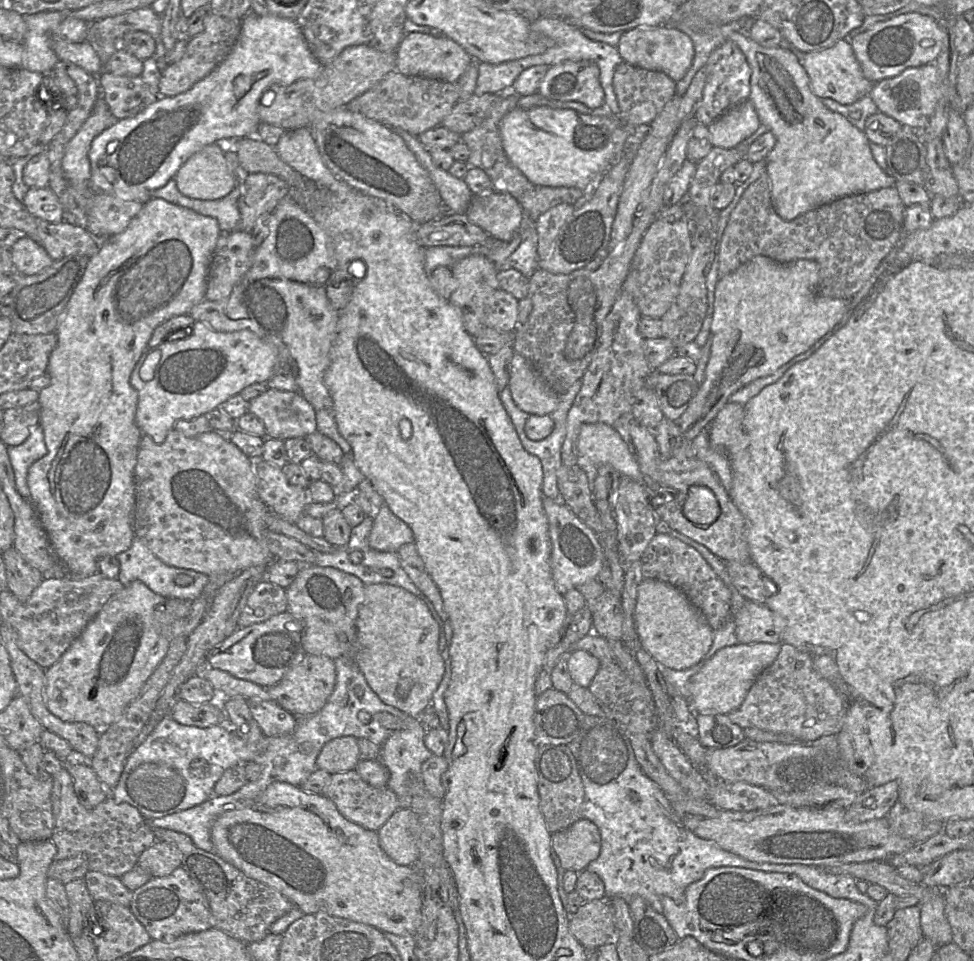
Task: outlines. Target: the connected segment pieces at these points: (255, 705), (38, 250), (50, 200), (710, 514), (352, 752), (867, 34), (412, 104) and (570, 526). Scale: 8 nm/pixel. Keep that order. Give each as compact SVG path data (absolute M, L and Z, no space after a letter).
M251 699L247 700L247 705L264 736L277 737L294 732L297 717L276 702Z
M18 234L10 251L14 271L26 276L37 274L54 262L42 246L24 234Z
M49 187L30 188L23 200L29 213L51 223L63 221L63 206Z
M692 485L683 505L685 517L697 525L709 525L720 514L720 507L713 491L705 486Z
M353 736L335 738L321 749L316 765L331 775L356 768L359 762L358 739Z
M915 12L878 22L850 40L865 78L872 83L898 76L907 68L934 63L944 42L945 33L940 24L930 16Z
M395 70L345 107L368 119L378 121L390 128L405 130L418 137L423 132L441 125L454 105L458 103L459 95L458 81L450 83L422 76L405 76Z
M543 496L551 539L550 565L556 589L564 595L573 588L598 577L602 569L603 551L595 532L582 522L560 499Z

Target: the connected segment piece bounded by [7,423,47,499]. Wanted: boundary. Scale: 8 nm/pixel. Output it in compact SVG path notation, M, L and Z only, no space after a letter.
M40 423L31 429L29 437L22 444L8 446L7 453L14 471L17 491L22 497L29 499L30 489L27 484L29 467L47 453Z

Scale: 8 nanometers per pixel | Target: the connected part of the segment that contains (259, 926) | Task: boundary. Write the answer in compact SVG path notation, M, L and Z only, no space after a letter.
M167 829L152 830L157 841L173 843L181 851L181 866L206 897L213 928L250 945L264 939L270 933L270 926L294 908L294 904L278 891L247 877L216 853L198 848L186 834Z

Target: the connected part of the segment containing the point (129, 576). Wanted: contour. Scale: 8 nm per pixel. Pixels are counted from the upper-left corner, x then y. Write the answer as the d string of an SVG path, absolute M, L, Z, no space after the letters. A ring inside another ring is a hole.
M136 535L133 538L130 548L124 552L119 553L116 555L116 557L120 564L120 571L117 576L117 580L119 580L124 586L129 585L135 580L139 580L144 583L151 591L166 598L177 598L193 602L202 594L203 588L209 580L207 575L196 572L194 570L176 568L164 564ZM178 574L187 576L190 579L190 582L185 585L176 584L176 577Z

